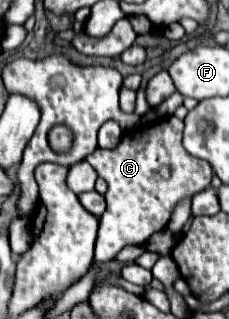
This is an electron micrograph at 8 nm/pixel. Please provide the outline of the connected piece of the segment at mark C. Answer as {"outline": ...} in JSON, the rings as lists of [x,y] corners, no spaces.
{"outline":[[[175,116],[139,126],[135,130],[129,130],[113,150],[97,148],[93,154],[89,154],[87,162],[93,166],[93,170],[103,178],[109,186],[105,200],[107,210],[99,218],[99,232],[95,242],[95,260],[97,262],[109,262],[115,258],[115,254],[129,246],[143,246],[147,240],[163,230],[175,210],[175,206],[195,196],[197,192],[211,186],[213,170],[209,162],[191,156],[185,152],[181,144],[183,136],[183,122]]]}

